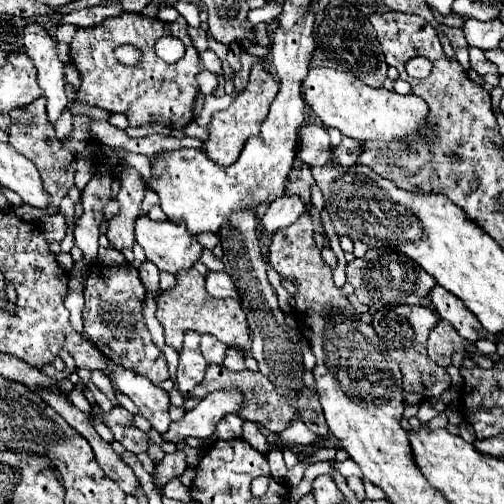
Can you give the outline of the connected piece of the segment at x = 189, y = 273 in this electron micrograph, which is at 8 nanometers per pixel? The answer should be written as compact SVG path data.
M179 270L177 272L177 284L173 290L165 290L157 298L157 320L161 322L165 330L165 342L167 346L181 350L183 334L187 330L195 330L199 334L213 334L217 340L221 340L227 346L241 346L247 348L251 342L249 326L245 312L241 304L235 298L211 298L205 290L205 278L195 270Z

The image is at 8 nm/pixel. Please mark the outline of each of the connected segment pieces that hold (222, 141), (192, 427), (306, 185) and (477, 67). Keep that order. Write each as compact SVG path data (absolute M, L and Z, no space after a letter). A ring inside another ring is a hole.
M253 64L247 88L243 92L239 92L239 96L231 102L231 106L227 110L215 112L213 120L209 124L209 138L203 144L203 150L217 166L231 166L233 162L237 162L247 138L259 134L259 126L265 120L269 106L275 100L277 92L279 92L277 80L267 70L263 70L261 64Z
M215 390L207 398L203 398L193 410L185 412L179 422L171 422L165 440L177 442L187 436L193 438L211 438L217 422L225 418L225 414L235 414L243 406L243 398L239 390Z
M303 164L299 168L291 168L287 180L285 180L285 194L287 196L299 196L305 202L305 214L311 214L311 186L315 186L311 176L311 166Z
M471 48L469 50L469 56L471 56L471 68L477 72L477 76L481 76L487 84L491 86L497 86L499 84L499 72L497 72L497 66L493 62L489 62L485 58L485 54L477 48Z

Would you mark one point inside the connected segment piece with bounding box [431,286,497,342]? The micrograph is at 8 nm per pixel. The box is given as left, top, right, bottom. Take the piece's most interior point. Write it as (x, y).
(449, 307)

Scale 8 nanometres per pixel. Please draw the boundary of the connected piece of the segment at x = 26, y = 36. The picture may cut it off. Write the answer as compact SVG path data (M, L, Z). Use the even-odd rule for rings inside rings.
M29 22L23 30L23 48L37 68L37 82L47 98L47 118L53 124L61 118L69 102L65 96L65 74L63 64L57 58L55 40L39 22Z

